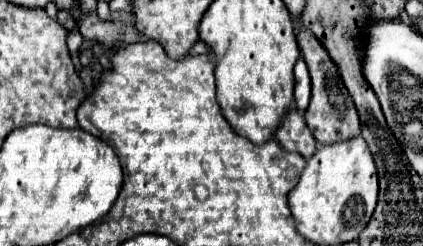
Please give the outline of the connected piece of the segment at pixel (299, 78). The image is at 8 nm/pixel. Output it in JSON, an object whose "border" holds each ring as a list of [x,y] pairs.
{"border":[[[298,58],[294,66],[294,96],[296,96],[296,106],[300,112],[308,108],[310,102],[310,74],[306,68],[306,62]]]}

